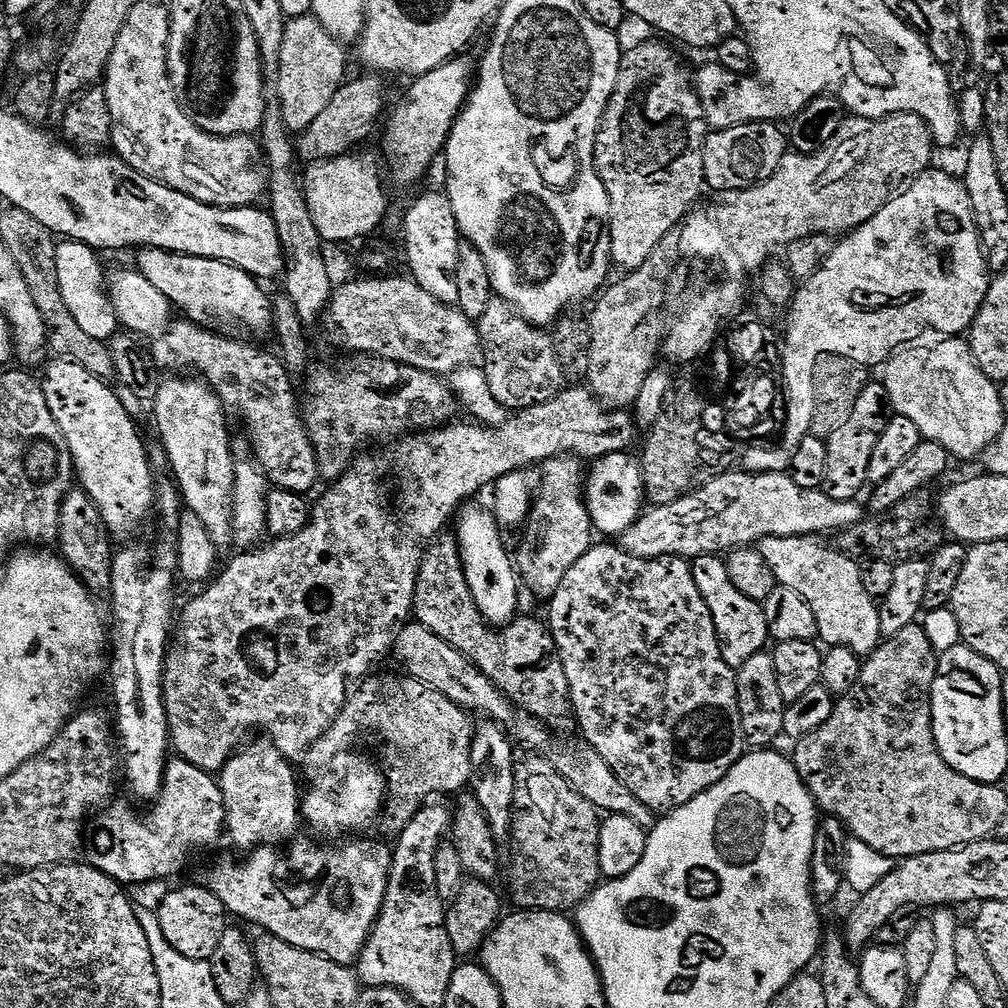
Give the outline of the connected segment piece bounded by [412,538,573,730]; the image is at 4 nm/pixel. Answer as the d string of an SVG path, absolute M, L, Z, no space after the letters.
M437 539L431 545L433 548L423 553L420 572L416 575L416 593L412 598L415 619L425 624L434 634L438 634L438 638L450 642L454 650L458 650L467 660L472 661L476 669L495 682L496 687L512 701L517 709L525 708L529 717L543 722L549 729L557 730L556 728L562 727L573 715L572 695L568 689L566 670L560 661L560 651L556 649L551 631L541 621L540 625L536 620L523 620L523 618L513 620L503 630L493 630L478 610L474 602L474 594L470 594L464 564L460 560L459 543L455 539L442 539Z

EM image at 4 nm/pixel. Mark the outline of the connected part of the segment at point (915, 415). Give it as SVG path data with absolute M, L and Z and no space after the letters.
M940 338L929 348L908 346L892 356L883 365L882 383L890 394L890 404L895 415L910 418L918 426L921 437L938 442L948 451L949 457L972 460L979 457L1002 434L1006 426L1006 413L1002 410L1002 398L997 381L991 380L978 365L972 353L971 343L964 338Z

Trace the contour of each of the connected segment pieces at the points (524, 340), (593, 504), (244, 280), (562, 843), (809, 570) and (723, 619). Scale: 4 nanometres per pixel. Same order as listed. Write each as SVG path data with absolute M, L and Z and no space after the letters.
M494 298L486 306L486 314L478 322L481 342L485 349L496 348L496 356L501 360L485 359L482 367L488 379L494 398L509 410L532 408L547 400L553 400L566 384L560 363L552 354L551 335L543 327L531 324L521 312L504 300Z
M628 452L601 456L593 464L596 465L590 468L590 475L586 480L588 513L592 515L592 523L597 533L605 532L608 535L605 537L616 538L635 523L645 507L646 489L642 464L637 457L635 460Z
M145 247L140 256L139 271L151 277L154 286L166 296L172 306L181 308L183 315L187 319L197 322L208 322L212 312L216 316L225 316L228 320L241 320L244 324L264 324L266 326L273 323L273 301L269 293L266 294L260 289L261 281L236 268L233 264L227 264L221 260L211 260L210 258L198 258L197 256L186 256L182 252L167 252L165 248Z
M532 764L516 777L512 820L536 818L538 832L510 832L512 873L508 888L520 910L567 913L579 906L601 883L599 830L601 813L553 770L551 764Z
M771 536L761 540L760 553L770 562L776 583L781 588L795 590L814 610L818 622L819 639L833 648L850 648L860 658L867 657L882 643L880 610L872 601L864 576L853 557L845 556L835 547L819 544L810 536Z
M719 555L698 556L691 561L694 582L710 610L710 618L714 618L716 633L720 639L722 658L734 670L746 666L749 658L754 654L765 651L769 643L768 623L764 613L764 605L759 600L746 598L734 582L730 582L727 563Z

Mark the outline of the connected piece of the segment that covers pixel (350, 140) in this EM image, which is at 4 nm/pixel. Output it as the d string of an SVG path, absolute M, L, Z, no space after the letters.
M364 74L357 80L349 79L340 85L338 94L330 98L330 106L314 118L314 122L299 137L298 156L301 161L315 162L333 160L339 156L347 156L353 151L355 144L366 139L384 108L384 88L380 85L381 77L376 74Z

